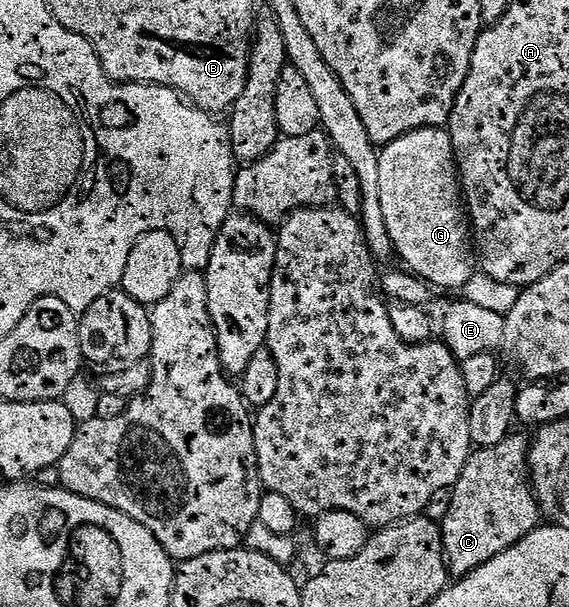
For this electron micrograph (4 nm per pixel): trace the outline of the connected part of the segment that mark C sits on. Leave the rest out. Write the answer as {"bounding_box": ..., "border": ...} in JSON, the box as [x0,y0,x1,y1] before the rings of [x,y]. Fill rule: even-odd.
{"bounding_box":[440,432,542,578],"border":[[[513,432],[494,447],[477,448],[450,490],[452,498],[440,525],[444,559],[453,578],[473,573],[502,551],[514,547],[541,524],[542,506],[532,492],[528,467],[529,438]]]}

